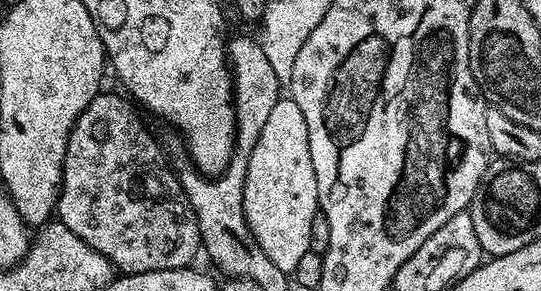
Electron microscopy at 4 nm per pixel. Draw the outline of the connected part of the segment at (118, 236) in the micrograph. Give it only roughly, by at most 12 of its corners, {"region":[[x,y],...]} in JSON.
{"region":[[118,94],[74,122],[57,221],[123,275],[202,244],[161,148]]}

